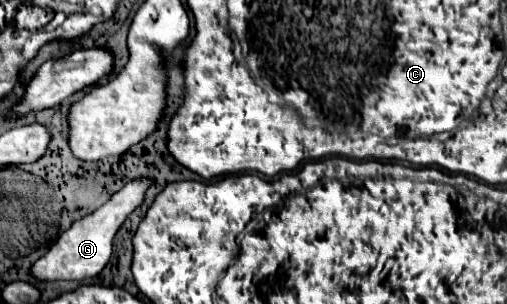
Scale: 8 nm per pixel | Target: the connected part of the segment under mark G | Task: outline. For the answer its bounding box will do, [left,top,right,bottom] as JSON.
[31,180,145,282]

